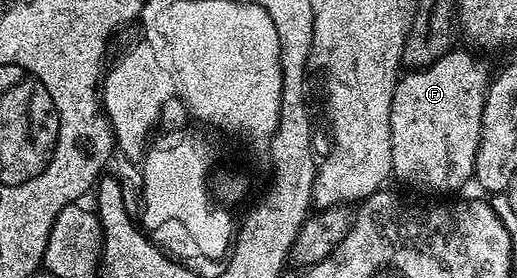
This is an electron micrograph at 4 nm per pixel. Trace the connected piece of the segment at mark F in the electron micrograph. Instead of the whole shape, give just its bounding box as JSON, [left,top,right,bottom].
[390,49,490,197]

